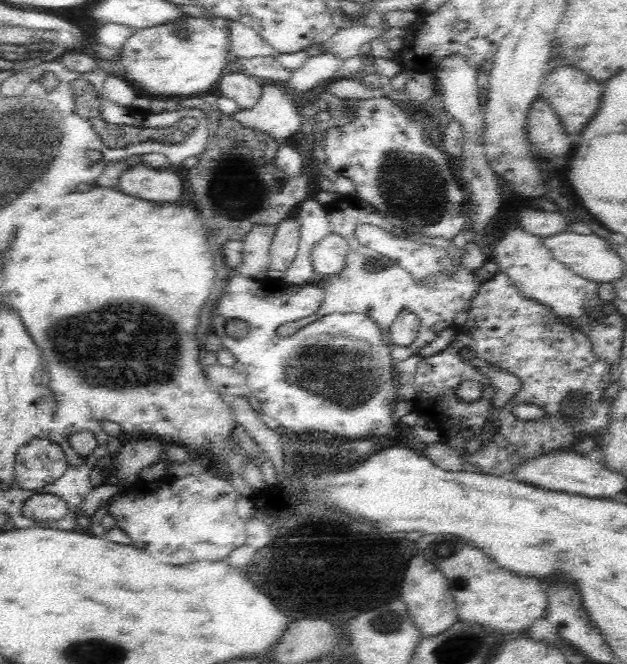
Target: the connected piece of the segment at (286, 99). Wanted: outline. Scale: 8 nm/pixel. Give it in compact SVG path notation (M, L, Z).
M280 83L262 87L259 103L255 107L234 112L234 120L238 120L246 128L264 131L279 141L300 135L298 128L304 128L304 110L294 104L288 90Z

